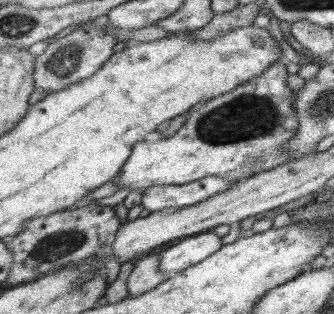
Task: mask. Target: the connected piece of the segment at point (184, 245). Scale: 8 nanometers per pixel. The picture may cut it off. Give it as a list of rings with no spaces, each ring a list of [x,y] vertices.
[[[213,230],[188,236],[159,253],[159,268],[168,276],[199,264],[222,247],[222,240]]]

